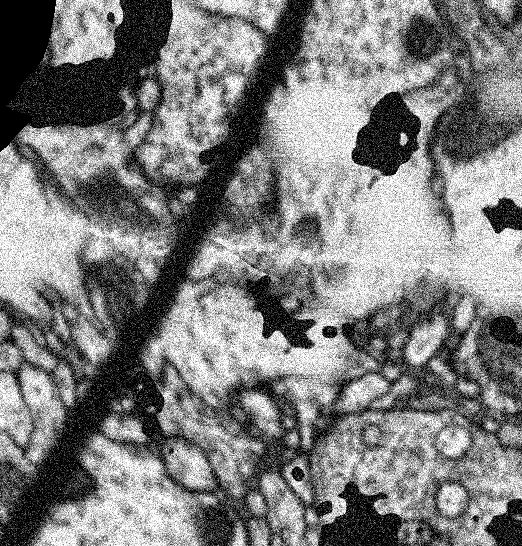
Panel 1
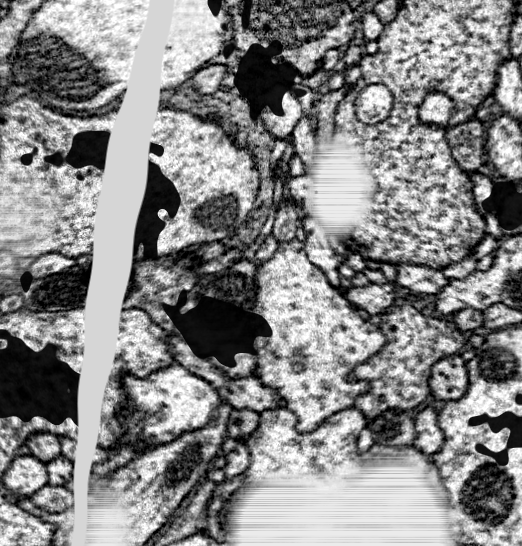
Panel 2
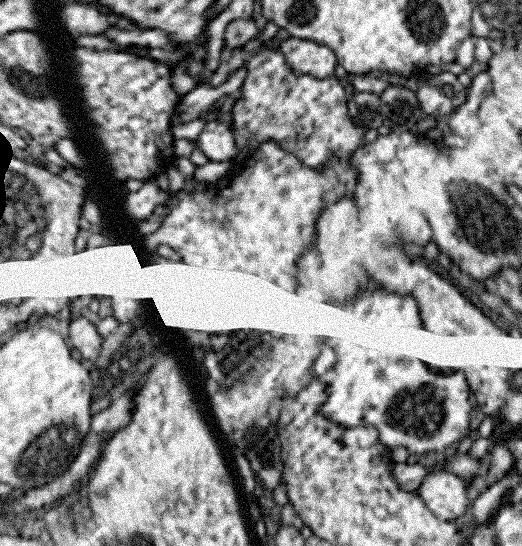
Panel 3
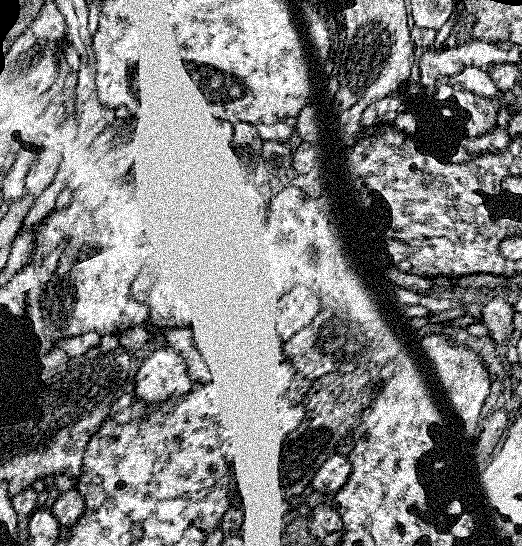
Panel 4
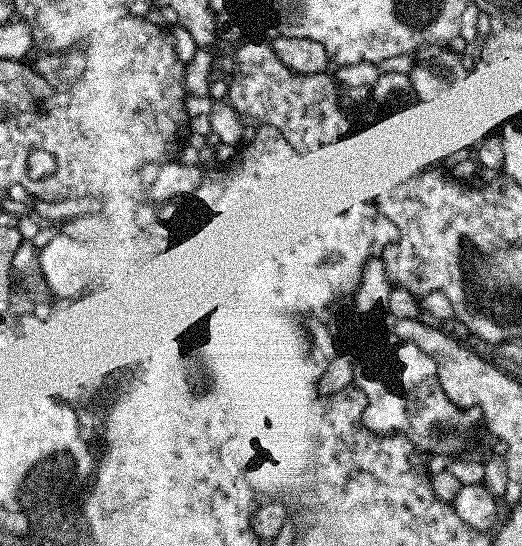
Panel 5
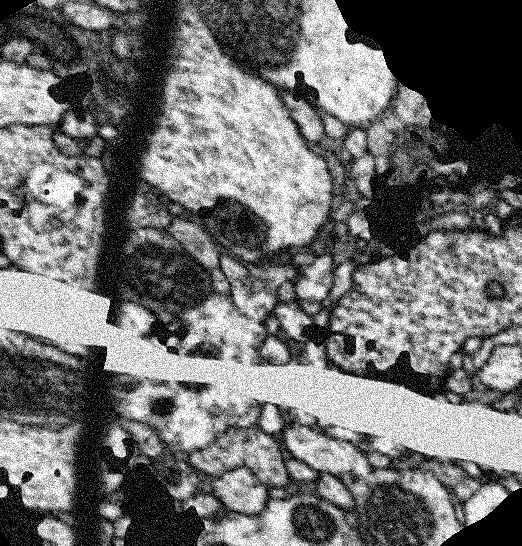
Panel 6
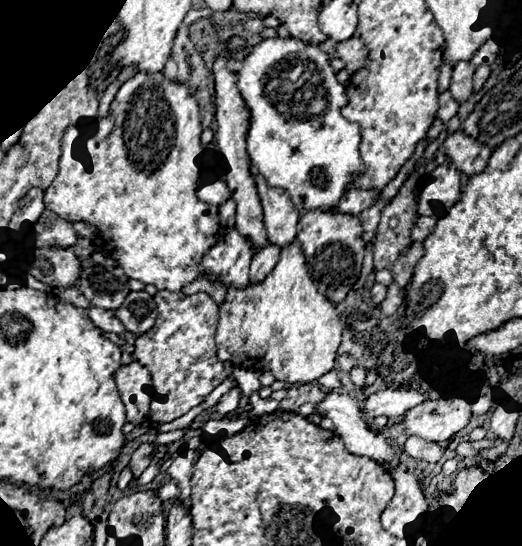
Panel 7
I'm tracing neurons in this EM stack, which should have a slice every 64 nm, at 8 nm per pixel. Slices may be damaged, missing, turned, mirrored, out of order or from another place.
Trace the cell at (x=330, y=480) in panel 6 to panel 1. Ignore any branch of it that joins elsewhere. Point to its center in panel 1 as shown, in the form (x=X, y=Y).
(x=258, y=531)

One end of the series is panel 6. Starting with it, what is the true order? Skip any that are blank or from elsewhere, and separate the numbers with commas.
6, 4, 1, 2, 5, 3, 7

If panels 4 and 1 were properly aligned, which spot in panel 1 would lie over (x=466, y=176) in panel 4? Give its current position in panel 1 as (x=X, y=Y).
(x=410, y=509)

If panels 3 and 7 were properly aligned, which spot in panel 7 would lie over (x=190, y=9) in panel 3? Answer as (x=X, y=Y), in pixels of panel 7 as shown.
(x=147, y=495)

